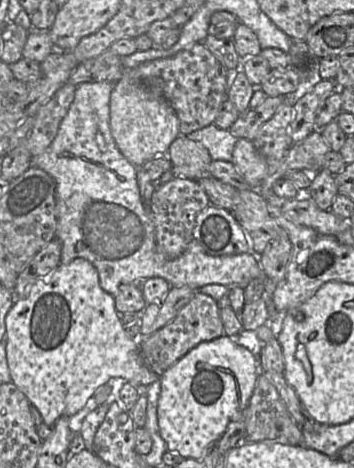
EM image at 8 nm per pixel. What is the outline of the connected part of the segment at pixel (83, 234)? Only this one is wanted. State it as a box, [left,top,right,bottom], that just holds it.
[31,81,267,296]

